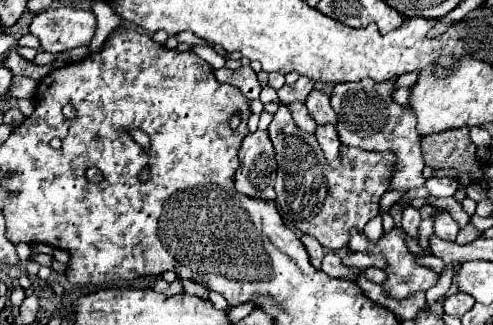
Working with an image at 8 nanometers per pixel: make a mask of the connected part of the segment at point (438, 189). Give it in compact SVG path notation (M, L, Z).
M431 177L425 181L431 197L453 197L457 191L457 179L451 177Z

